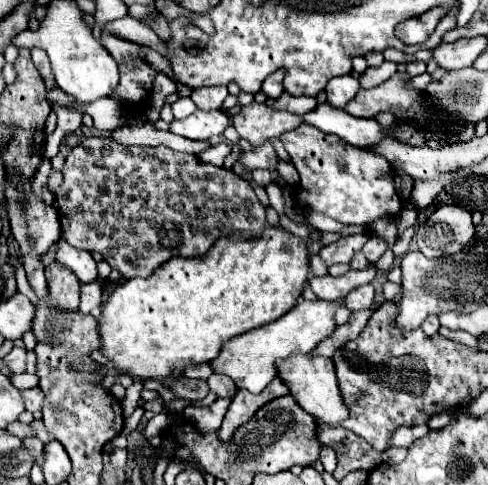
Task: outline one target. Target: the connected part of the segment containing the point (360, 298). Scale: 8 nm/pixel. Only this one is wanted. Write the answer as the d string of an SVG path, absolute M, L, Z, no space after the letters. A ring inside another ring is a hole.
M372 285L356 287L350 295L346 295L346 307L350 311L372 309L372 303L374 303L374 287Z

